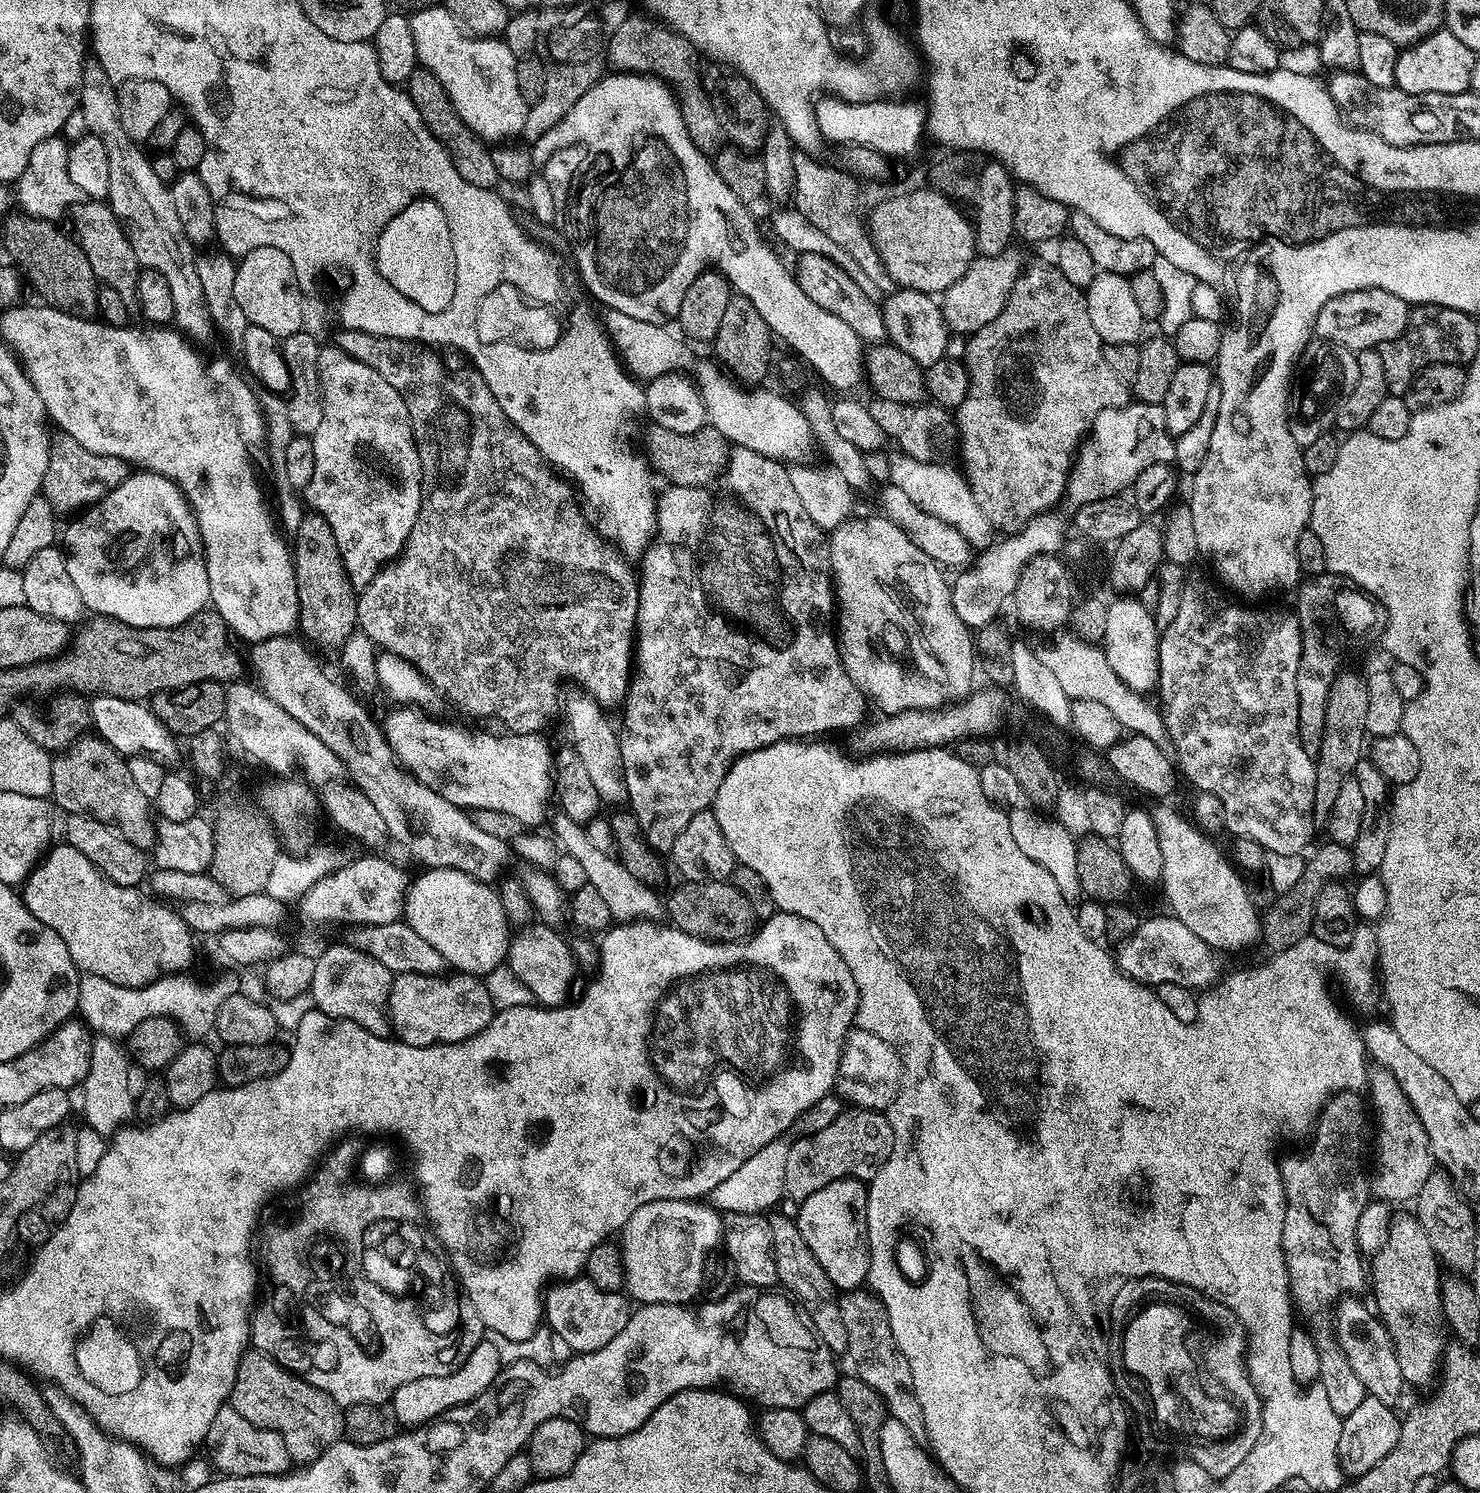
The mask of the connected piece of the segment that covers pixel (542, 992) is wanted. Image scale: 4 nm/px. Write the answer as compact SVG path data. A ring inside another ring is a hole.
M543 922L524 926L508 942L506 968L520 979L520 984L533 996L531 999L540 1006L559 1006L569 999L572 979L576 976L576 960L568 944L556 933L555 927Z

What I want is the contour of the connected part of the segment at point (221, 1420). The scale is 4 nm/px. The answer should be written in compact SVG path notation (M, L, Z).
M225 1406L214 1414L214 1422L210 1422L206 1449L212 1460L225 1476L283 1476L293 1467L290 1450L286 1450L286 1442L282 1434L272 1428L259 1428L254 1422L246 1422L238 1410Z

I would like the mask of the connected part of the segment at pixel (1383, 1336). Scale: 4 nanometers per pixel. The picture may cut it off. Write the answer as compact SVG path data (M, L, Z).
M1354 1296L1343 1297L1335 1307L1334 1318L1342 1318L1342 1314L1348 1314L1348 1316L1364 1314L1364 1322L1358 1324L1356 1328L1372 1328L1374 1324L1374 1330L1336 1330L1336 1340L1342 1346L1343 1353L1346 1354L1347 1362L1353 1367L1354 1374L1361 1379L1365 1393L1378 1398L1386 1405L1395 1407L1403 1390L1406 1390L1406 1385L1392 1339L1383 1321L1364 1302L1356 1299L1358 1298Z

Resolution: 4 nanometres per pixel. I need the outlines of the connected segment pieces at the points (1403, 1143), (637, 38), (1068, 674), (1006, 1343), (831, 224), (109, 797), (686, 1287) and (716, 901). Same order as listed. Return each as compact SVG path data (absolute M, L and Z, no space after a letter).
M1376 1068L1369 1073L1368 1102L1373 1123L1377 1124L1374 1155L1378 1171L1372 1178L1372 1190L1382 1200L1411 1201L1434 1174L1436 1166L1422 1122L1418 1121L1417 1112L1410 1105L1406 1094L1402 1094L1398 1080L1384 1069Z
M648 14L640 15L644 16L628 15L622 22L622 26L618 26L618 31L614 34L614 38L610 38L610 46L608 47L609 65L620 74L635 72L637 76L655 76L657 80L663 80L665 84L671 87L672 94L678 101L678 119L686 122L686 130L690 134L692 144L698 146L701 154L719 152L725 143L724 131L722 126L718 126L718 118L714 115L714 106L710 106L710 98L700 81L702 68L699 63L696 65L698 53L695 46L681 32L677 32L674 28L669 28L667 24L659 19L653 18Z
M1062 632L1053 637L1050 648L1040 648L1038 656L1045 667L1055 675L1059 685L1071 699L1084 704L1091 704L1111 711L1118 720L1121 729L1148 737L1164 751L1171 749L1169 732L1159 709L1147 701L1148 698L1139 692L1130 691L1121 679L1111 670L1104 650L1070 632Z
M960 1256L960 1272L964 1272L964 1292L968 1292L968 1318L972 1320L972 1328L976 1328L976 1340L984 1344L984 1352L988 1352L988 1356L1012 1356L1012 1360L1024 1364L1024 1372L1032 1372L1032 1376L1056 1376L1060 1364L1056 1364L1056 1352L1052 1352L1052 1340L1048 1340L1048 1324L1040 1320L1036 1300L1028 1300L1028 1296L1020 1292L1020 1284L1012 1280L1012 1272L992 1268L992 1264L980 1264L980 1256L976 1256L976 1264L968 1264L968 1256Z
M796 150L793 154L794 172L795 172L795 193L802 195L802 214L803 216L834 245L841 248L842 251L854 262L856 262L863 276L883 294L893 291L895 283L877 248L872 244L872 236L863 219L854 212L856 198L860 194L859 179L853 174L850 175L842 170L830 168L816 162L816 158L808 152Z
M89 734L79 737L65 750L52 756L52 794L55 807L64 814L93 816L98 822L118 830L134 846L148 850L156 843L154 808L150 797L138 790L127 759L103 739Z
M655 1200L654 1202L646 1202L646 1206L638 1206L638 1210L634 1210L634 1214L630 1214L630 1218L618 1233L622 1262L625 1264L628 1261L628 1252L674 1252L674 1254L656 1256L656 1260L650 1260L650 1262L656 1262L656 1264L650 1264L648 1268L638 1268L636 1270L636 1276L640 1278L640 1286L638 1286L638 1292L635 1292L631 1299L637 1305L691 1305L693 1303L692 1299L696 1295L698 1297L701 1295L704 1287L704 1272L708 1268L709 1259L721 1247L725 1236L725 1217L707 1202L701 1202L700 1200Z
M690 880L666 898L664 908L671 925L684 933L709 940L747 938L756 931L758 919L748 900L735 886L724 880Z

